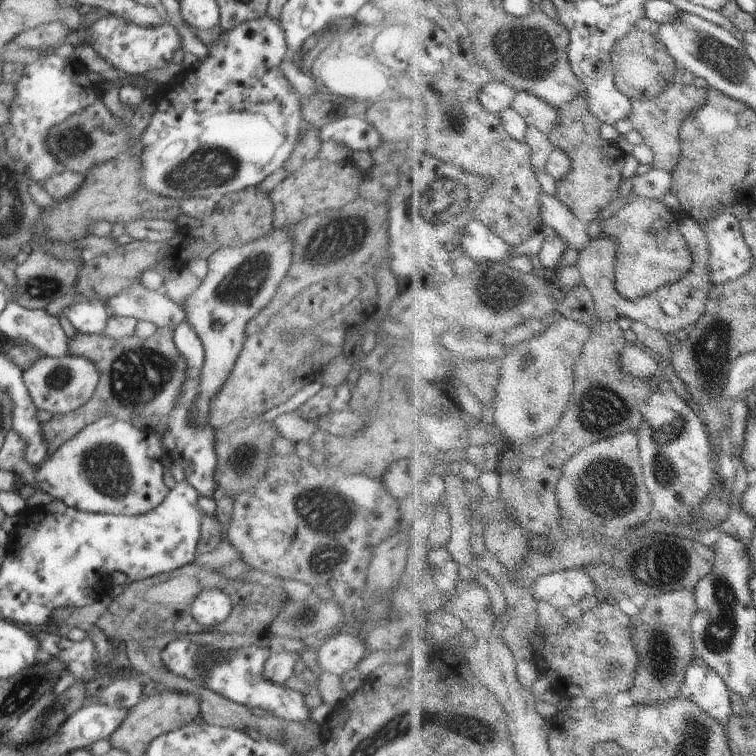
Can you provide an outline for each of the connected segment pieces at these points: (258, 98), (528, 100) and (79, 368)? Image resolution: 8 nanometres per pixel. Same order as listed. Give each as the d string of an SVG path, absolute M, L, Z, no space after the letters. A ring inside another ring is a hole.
M267 14L258 20L250 20L250 22L242 22L234 28L224 29L224 32L218 36L216 44L208 46L208 54L204 60L199 60L191 71L176 76L174 80L168 81L165 84L162 93L156 92L153 96L156 110L150 118L150 124L143 130L142 154L140 156L140 170L142 170L142 184L148 188L148 191L156 192L163 198L174 198L174 200L186 200L190 196L208 197L215 204L221 200L223 196L229 195L233 192L240 192L249 188L256 188L266 180L268 170L276 168L276 160L284 160L284 164L292 162L292 153L294 152L295 145L298 144L299 129L303 123L302 110L300 109L301 96L294 90L290 81L280 70L282 60L288 57L288 46L285 39L284 30L280 28L279 22L274 22Z
M529 91L518 92L512 108L526 120L529 127L538 128L544 135L550 134L560 122L559 111Z
M42 355L28 370L22 370L22 380L37 410L46 410L53 415L68 414L78 410L92 398L100 374L92 360L81 356L60 356L58 358Z

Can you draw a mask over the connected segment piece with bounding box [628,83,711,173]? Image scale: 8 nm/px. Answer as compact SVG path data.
M701 83L686 86L686 84L674 84L673 88L664 95L654 100L632 99L632 114L629 120L634 129L640 133L643 143L652 148L654 152L653 169L666 170L674 173L681 162L683 149L681 148L681 129L696 111L704 109L711 100L710 86Z

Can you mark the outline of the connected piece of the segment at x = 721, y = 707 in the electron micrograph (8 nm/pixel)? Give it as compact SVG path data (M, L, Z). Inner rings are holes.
M694 658L686 672L688 694L710 712L718 722L728 725L734 708L732 708L732 691L728 683L708 660Z

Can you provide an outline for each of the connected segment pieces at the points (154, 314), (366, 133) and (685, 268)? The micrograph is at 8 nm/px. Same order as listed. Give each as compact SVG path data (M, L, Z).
M142 283L132 284L118 296L106 301L110 317L122 316L135 322L143 319L152 322L158 331L175 330L185 318L185 313L163 292L144 288Z
M359 114L324 125L320 129L320 136L322 136L322 141L336 140L353 151L374 151L384 145L384 140L376 128Z
M639 197L606 221L604 234L618 246L617 288L630 302L680 282L693 270L694 251L682 230L681 217L666 208L660 199Z

